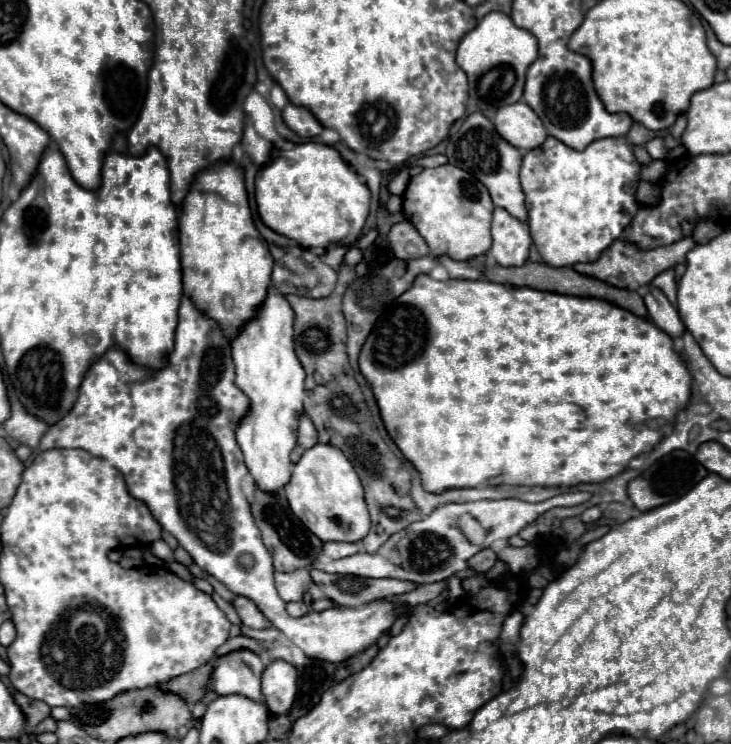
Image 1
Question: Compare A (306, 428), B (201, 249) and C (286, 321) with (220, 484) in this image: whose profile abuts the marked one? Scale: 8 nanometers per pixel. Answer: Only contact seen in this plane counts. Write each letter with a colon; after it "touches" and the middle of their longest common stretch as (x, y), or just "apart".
A: apart
B: touches (207, 317)
C: touches (243, 414)

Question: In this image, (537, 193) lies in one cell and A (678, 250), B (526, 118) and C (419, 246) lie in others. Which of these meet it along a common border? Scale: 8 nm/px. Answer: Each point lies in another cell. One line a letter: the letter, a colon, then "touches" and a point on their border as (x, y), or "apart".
A: touches (598, 255)
B: touches (537, 146)
C: apart

